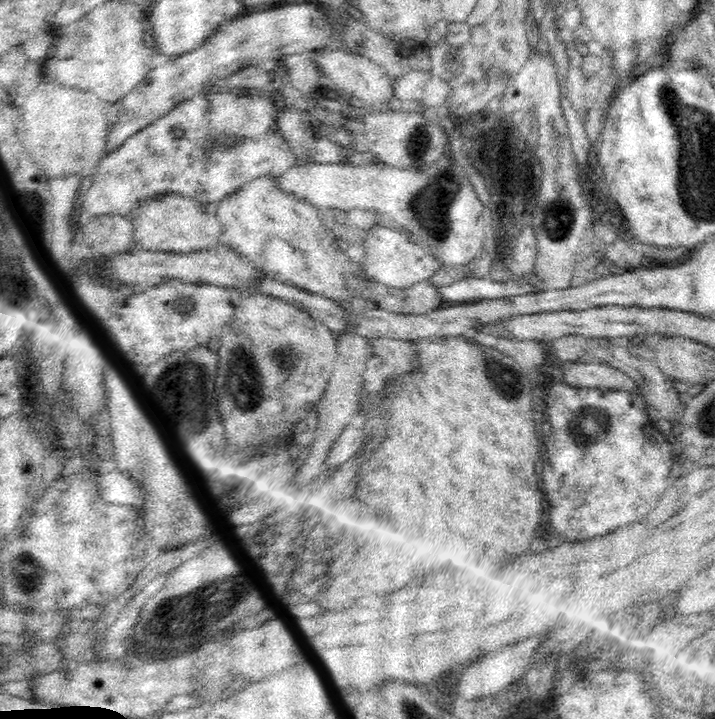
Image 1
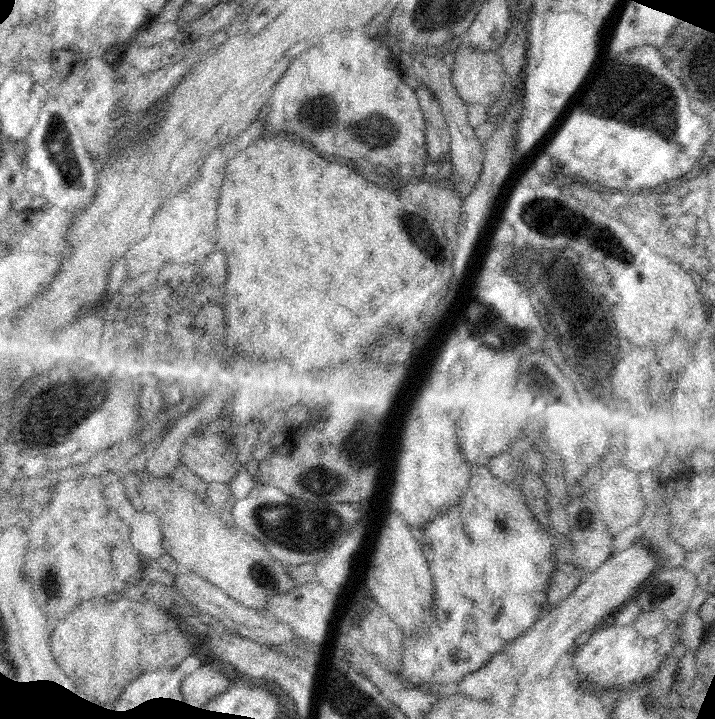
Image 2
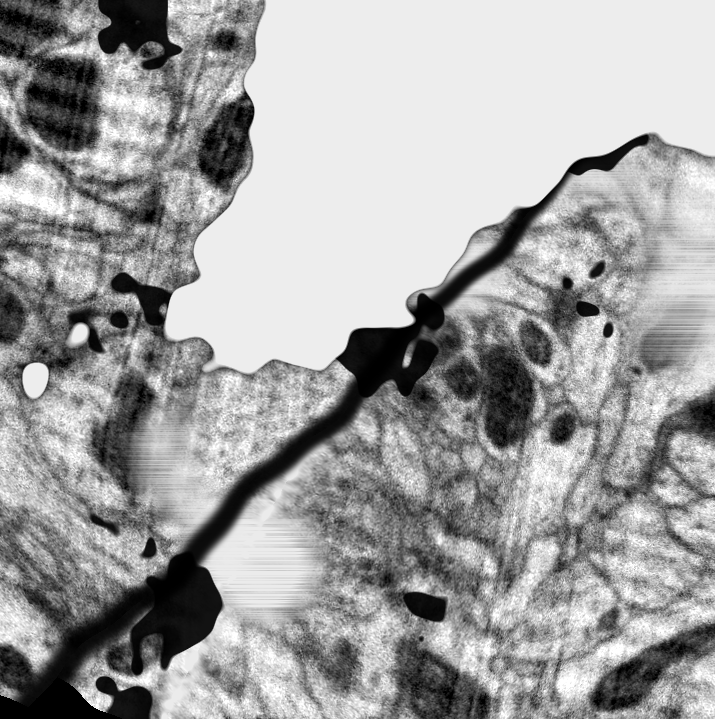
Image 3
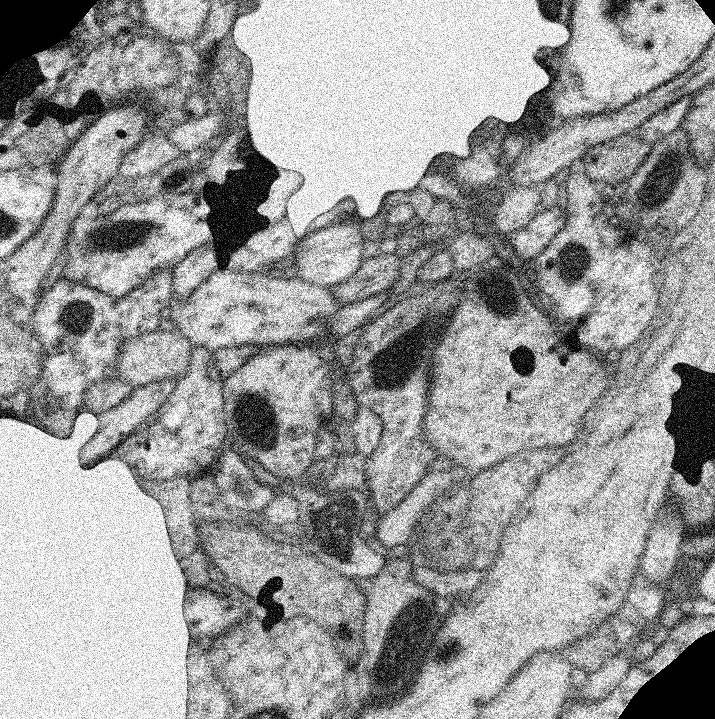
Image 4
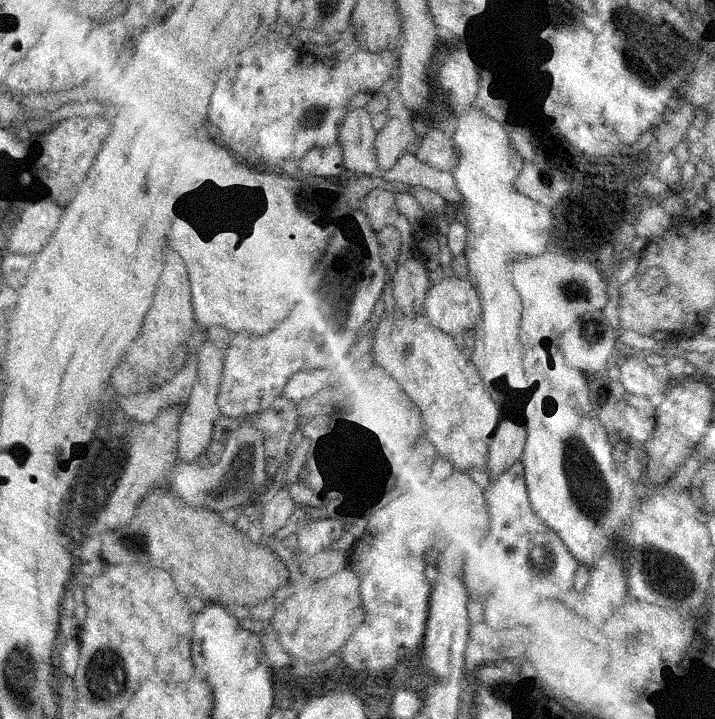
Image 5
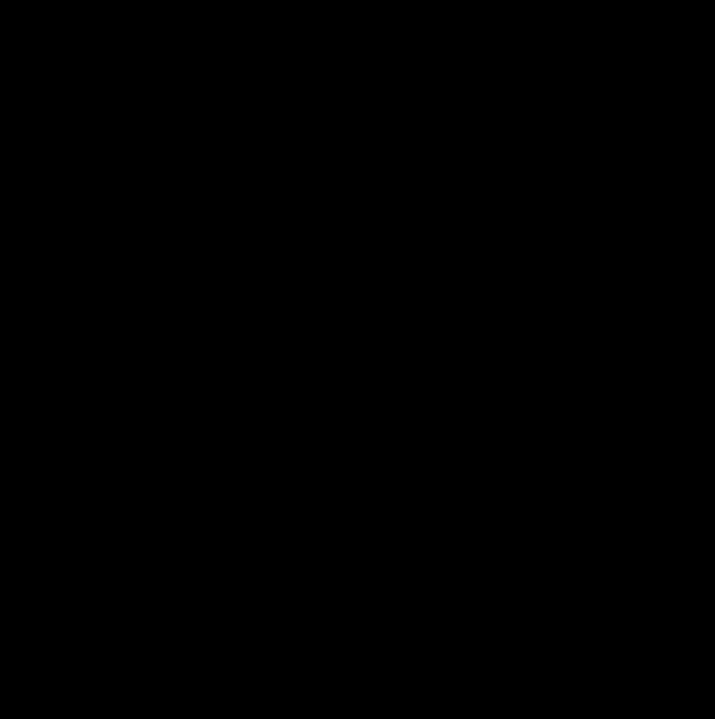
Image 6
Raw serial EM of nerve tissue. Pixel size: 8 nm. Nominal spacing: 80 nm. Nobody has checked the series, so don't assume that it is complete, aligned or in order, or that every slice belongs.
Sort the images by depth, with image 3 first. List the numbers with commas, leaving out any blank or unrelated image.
3, 2, 1, 4, 5

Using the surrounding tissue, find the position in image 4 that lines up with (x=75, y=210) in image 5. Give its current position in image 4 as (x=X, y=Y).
(x=645, y=528)

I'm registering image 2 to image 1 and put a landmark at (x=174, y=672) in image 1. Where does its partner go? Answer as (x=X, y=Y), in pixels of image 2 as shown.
(x=6, y=396)

